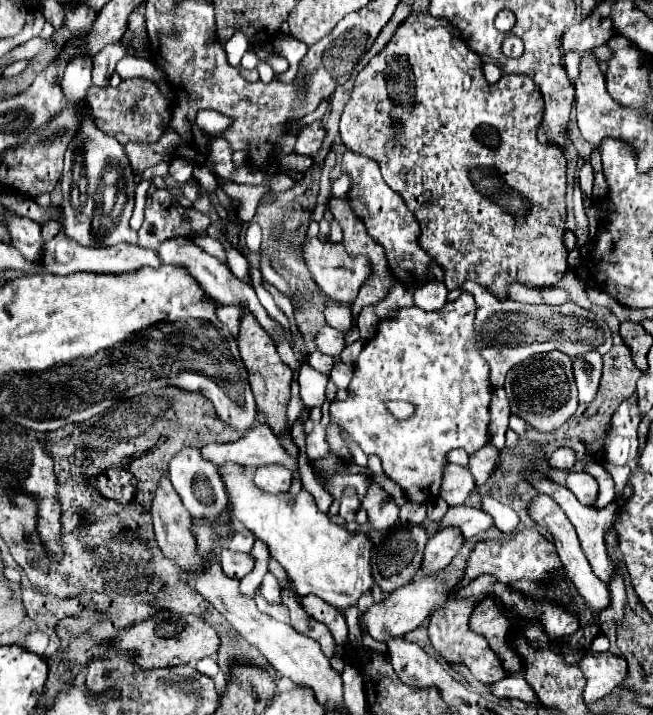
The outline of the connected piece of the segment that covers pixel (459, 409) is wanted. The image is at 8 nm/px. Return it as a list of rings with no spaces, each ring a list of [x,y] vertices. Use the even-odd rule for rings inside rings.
[[[462,292],[454,302],[446,302],[436,312],[426,312],[416,306],[402,308],[394,318],[380,320],[376,336],[364,344],[356,364],[354,378],[348,386],[348,398],[344,402],[330,404],[330,426],[326,428],[326,442],[330,454],[338,456],[342,464],[352,464],[354,458],[348,450],[348,444],[342,438],[342,432],[348,432],[354,442],[360,444],[366,456],[378,456],[388,478],[400,484],[408,502],[426,504],[440,494],[442,474],[448,466],[448,452],[454,448],[464,448],[468,456],[484,448],[490,426],[488,402],[492,396],[492,384],[488,380],[488,364],[474,352],[474,320],[476,304],[474,298]],[[384,400],[404,400],[414,404],[414,414],[406,420],[394,418],[386,408]]]

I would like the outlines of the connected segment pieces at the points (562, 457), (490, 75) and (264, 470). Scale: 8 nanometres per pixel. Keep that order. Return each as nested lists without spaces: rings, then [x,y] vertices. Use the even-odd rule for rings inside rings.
[[[558,448],[548,458],[548,466],[552,470],[566,470],[566,468],[572,468],[574,464],[576,464],[576,458],[574,458],[574,450],[572,448]]]
[[[486,60],[486,62],[484,62],[484,76],[486,76],[488,82],[496,82],[496,80],[502,76],[502,68],[500,68],[496,62]]]
[[[266,464],[266,466],[256,468],[252,480],[264,492],[282,494],[282,492],[288,492],[288,488],[292,484],[292,474],[288,468],[284,468],[280,464]]]

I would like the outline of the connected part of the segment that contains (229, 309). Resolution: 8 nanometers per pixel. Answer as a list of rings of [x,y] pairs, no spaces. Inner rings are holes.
[[[216,304],[216,316],[222,324],[228,326],[228,330],[232,334],[238,332],[238,320],[240,320],[240,308],[236,306],[222,306],[222,304]]]

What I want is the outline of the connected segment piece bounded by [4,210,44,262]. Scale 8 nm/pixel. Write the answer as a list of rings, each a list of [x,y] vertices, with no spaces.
[[[4,210],[4,222],[12,234],[14,248],[22,256],[26,256],[28,262],[38,262],[42,258],[42,246],[44,246],[40,224],[28,218],[18,218],[6,210]]]

